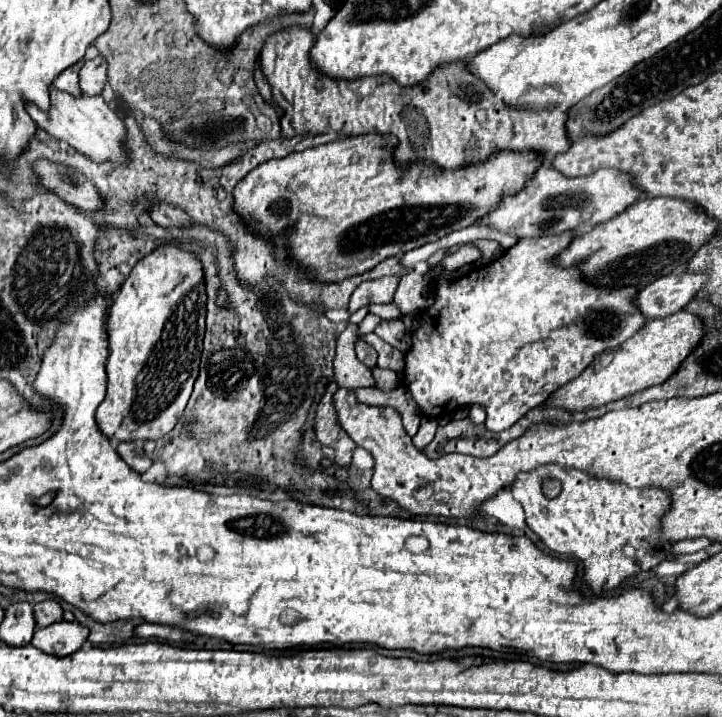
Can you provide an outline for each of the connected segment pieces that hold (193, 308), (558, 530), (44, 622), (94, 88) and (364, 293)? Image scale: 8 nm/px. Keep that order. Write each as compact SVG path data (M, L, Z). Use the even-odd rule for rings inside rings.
M160 246L134 266L130 276L120 286L106 320L108 350L110 350L106 362L108 386L106 386L106 398L96 410L96 422L100 432L112 444L134 442L134 440L144 442L158 440L178 424L178 418L184 412L194 380L198 376L202 338L204 338L204 318L206 318L206 290L198 256L184 252L176 246Z
M540 466L534 472L518 474L512 494L526 512L528 528L548 550L582 562L582 582L592 594L614 590L630 576L652 570L668 558L670 544L662 542L656 534L660 516L668 510L668 494L660 488L638 490L620 482L596 480L580 470ZM568 472L572 472L570 478ZM544 480L558 480L562 484L562 492L556 498L546 498L542 492Z
M44 600L34 606L34 618L36 618L38 628L50 626L50 624L62 620L62 606L56 600Z
M102 56L84 60L84 66L78 76L80 76L82 94L86 94L86 96L100 94L106 84L106 60Z
M384 276L378 280L370 280L370 282L362 282L348 304L348 312L352 314L354 310L358 310L360 306L368 306L370 303L387 304L393 300L394 293L398 287L398 276Z

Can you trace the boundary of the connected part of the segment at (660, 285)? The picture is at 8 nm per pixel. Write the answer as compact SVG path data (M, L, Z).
M676 272L662 276L638 290L638 294L634 296L634 306L646 320L664 318L668 314L680 312L698 294L704 282L706 274Z

